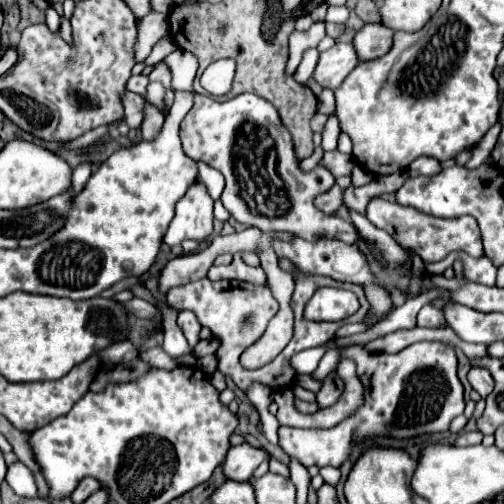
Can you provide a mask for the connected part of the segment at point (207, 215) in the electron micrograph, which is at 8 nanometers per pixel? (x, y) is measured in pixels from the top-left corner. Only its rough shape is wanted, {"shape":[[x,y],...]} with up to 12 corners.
{"shape":[[196,182],[176,204],[168,246],[212,234],[212,198]]}

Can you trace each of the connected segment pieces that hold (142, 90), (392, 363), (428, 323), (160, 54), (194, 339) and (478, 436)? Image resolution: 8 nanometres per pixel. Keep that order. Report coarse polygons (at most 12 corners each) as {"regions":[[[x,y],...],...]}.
{"regions":[[[146,74],[130,76],[128,90],[146,94],[148,76]],[[346,346],[364,404],[332,428],[280,426],[302,466],[340,468],[352,442],[446,432],[464,412],[454,348]],[[422,306],[418,326],[444,328],[444,314],[436,306]],[[170,36],[160,39],[145,60],[154,66],[177,49]],[[188,310],[178,314],[178,326],[188,344],[198,344],[200,322]],[[462,432],[456,446],[472,446],[482,442],[482,432]]]}

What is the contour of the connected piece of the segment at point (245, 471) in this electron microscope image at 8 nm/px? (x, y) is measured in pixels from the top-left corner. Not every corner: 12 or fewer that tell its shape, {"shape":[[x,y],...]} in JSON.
{"shape":[[250,444],[232,446],[222,462],[228,480],[248,482],[270,458]]}

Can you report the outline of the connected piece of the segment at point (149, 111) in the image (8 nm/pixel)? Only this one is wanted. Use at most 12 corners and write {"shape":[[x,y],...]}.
{"shape":[[144,98],[142,140],[154,140],[164,114]]}

